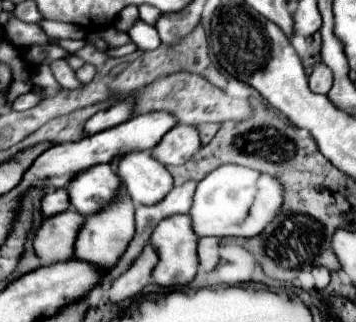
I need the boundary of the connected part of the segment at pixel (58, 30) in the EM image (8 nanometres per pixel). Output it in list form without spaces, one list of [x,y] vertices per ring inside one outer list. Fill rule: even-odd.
[[[43,21],[39,23],[43,31],[53,39],[85,39],[85,31],[79,25],[71,23],[59,23],[59,21]]]

